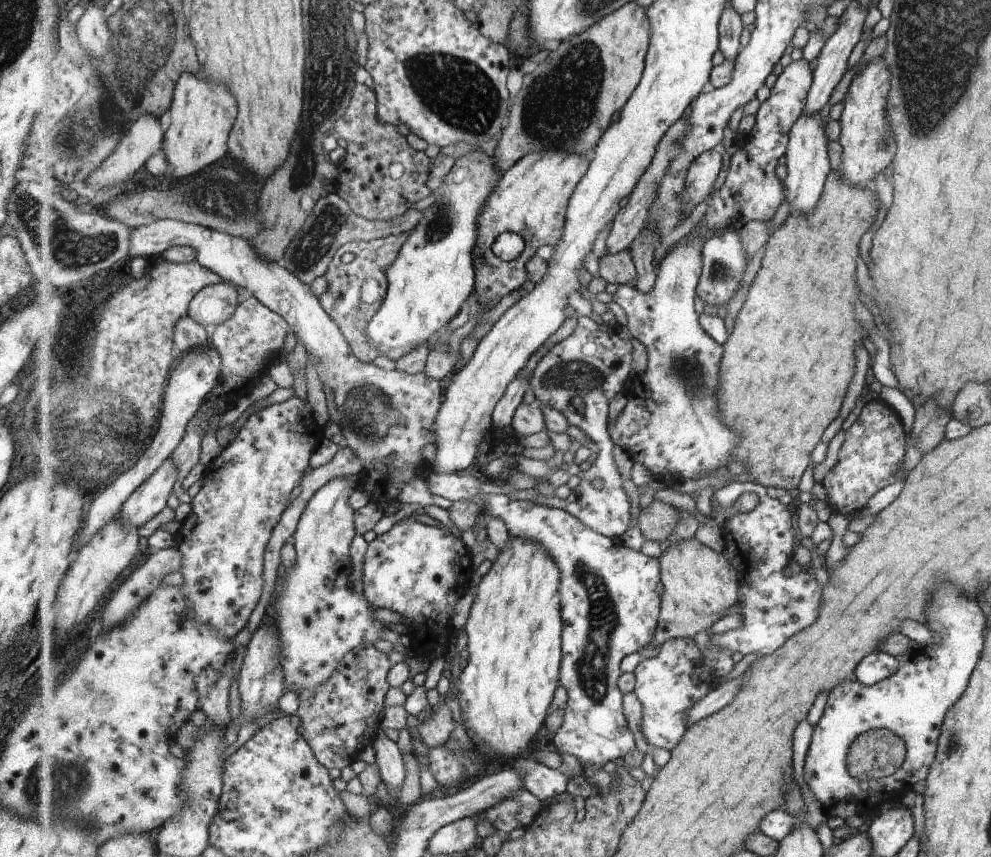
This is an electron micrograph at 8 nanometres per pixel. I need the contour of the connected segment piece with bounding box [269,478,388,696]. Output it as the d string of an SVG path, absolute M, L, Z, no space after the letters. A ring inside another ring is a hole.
M333 478L328 481L327 484L323 485L314 495L313 498L308 502L302 517L300 518L297 530L293 536L294 538L294 548L296 550L296 561L295 565L291 570L288 570L287 574L284 575L285 586L275 602L275 608L269 609L269 611L275 612L275 622L277 622L277 628L279 628L279 638L281 638L281 664L283 664L283 671L285 672L285 689L296 693L298 696L301 690L315 690L319 688L333 676L334 672L341 664L341 660L345 658L354 648L361 646L361 644L371 643L375 644L377 640L381 640L381 632L385 630L388 626L379 622L375 618L375 609L371 602L367 600L364 594L359 594L351 588L351 556L349 556L349 548L351 548L351 542L356 535L356 509L353 508L351 504L351 495L355 488L359 487L356 483L351 484L344 478Z

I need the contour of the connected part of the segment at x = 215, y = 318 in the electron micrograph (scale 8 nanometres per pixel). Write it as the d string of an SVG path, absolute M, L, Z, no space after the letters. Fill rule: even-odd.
M235 283L211 284L201 289L190 304L190 316L201 326L216 327L227 322L240 305Z

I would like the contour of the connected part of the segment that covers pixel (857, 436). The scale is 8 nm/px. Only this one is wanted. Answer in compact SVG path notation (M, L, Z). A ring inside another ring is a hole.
M879 399L866 403L858 419L845 431L836 465L821 482L829 493L829 504L835 513L853 518L879 490L891 484L891 468L895 474L903 458L903 444L901 424L891 414L889 406Z

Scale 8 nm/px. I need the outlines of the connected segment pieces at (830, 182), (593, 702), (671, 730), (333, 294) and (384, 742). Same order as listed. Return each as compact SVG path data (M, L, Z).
M833 169L830 177L828 178L826 182L826 186L824 188L824 194L822 195L822 198L820 200L820 203L817 204L817 208L809 214L809 216L803 216L801 212L797 212L797 214L789 214L786 218L786 220L780 225L779 228L777 228L771 235L771 237L768 239L766 244L766 252L765 256L762 259L762 267L759 269L759 272L757 273L757 276L750 281L750 288L748 295L746 296L746 299L744 301L744 305L741 307L738 317L736 319L736 323L734 324L734 329L732 330L732 333L730 337L724 341L724 363L721 364L721 386L720 390L717 392L715 396L718 398L721 398L721 412L723 412L723 416L721 416L721 420L725 420L725 424L729 424L729 428L737 428L737 432L741 432L741 442L737 444L737 448L733 450L733 458L732 461L735 462L743 462L745 466L745 471L749 472L751 476L753 477L753 480L757 480L757 483L763 484L763 486L767 488L784 488L786 491L792 493L793 495L797 491L797 488L799 488L799 484L801 484L801 478L803 478L803 474L805 474L805 470L809 468L809 464L811 464L811 452L817 448L817 445L819 442L821 442L821 438L823 438L823 434L825 434L825 430L831 426L831 422L839 416L839 412L841 412L841 404L843 404L843 400L845 400L845 396L847 396L847 390L849 390L849 384L851 384L851 380L853 380L853 374L855 374L855 366L857 366L857 363L855 363L855 347L858 346L858 348L864 348L862 341L867 339L869 340L869 337L867 335L867 332L863 330L863 327L859 324L858 319L856 318L855 312L851 310L851 296L855 296L855 300L859 298L859 300L863 300L863 304L867 305L870 310L873 312L875 316L875 320L873 321L873 327L875 330L879 330L879 333L882 334L882 331L884 330L884 327L880 325L880 321L878 319L878 315L875 310L872 310L872 307L868 305L866 297L863 293L861 293L861 296L857 294L857 290L855 290L855 270L857 270L857 258L859 258L859 244L861 244L861 238L863 238L863 234L873 226L873 222L875 222L877 218L877 214L879 214L879 205L881 204L881 201L878 199L878 194L875 192L875 189L872 185L866 185L866 186L853 186L853 184L849 184L849 182L843 181L843 176L841 176L841 172L839 169Z
M488 492L485 498L481 499L481 505L483 506L484 513L488 518L501 518L512 536L521 536L525 540L537 540L547 552L549 556L553 556L553 560L557 562L557 566L561 568L561 612L564 620L564 662L562 663L562 671L560 674L560 684L566 689L568 700L564 709L564 718L561 726L558 728L554 739L552 740L556 750L558 752L567 752L575 756L583 769L589 768L589 766L595 766L595 768L603 768L609 761L615 760L615 758L623 758L623 756L629 756L637 744L635 744L635 734L629 730L627 726L627 720L625 720L625 714L623 714L623 692L618 685L618 680L622 675L621 660L629 654L634 652L641 652L643 646L654 642L657 634L657 628L660 624L660 616L662 613L662 596L657 594L657 584L661 581L661 561L659 557L649 557L640 552L639 550L633 550L625 547L620 539L607 537L593 530L589 529L579 518L573 516L571 512L567 512L565 508L557 508L557 506L550 506L549 504L537 504L534 501L519 501L509 500L507 495L498 495L492 492Z
M693 638L668 640L658 655L641 661L634 672L637 676L634 694L643 706L642 732L651 746L671 752L689 730L689 710L716 689L717 676L705 663Z
M403 233L381 237L371 242L349 242L339 248L339 252L329 264L326 274L328 288L319 296L320 302L325 312L337 323L352 352L360 361L372 361L369 360L369 346L365 342L359 342L359 336L363 336L365 326L380 311L384 296L388 292L388 268L398 259L409 236L410 233Z
M384 730L377 732L373 748L375 750L375 762L381 768L382 781L389 786L389 792L398 795L401 790L407 770L405 760L394 740L385 735Z

